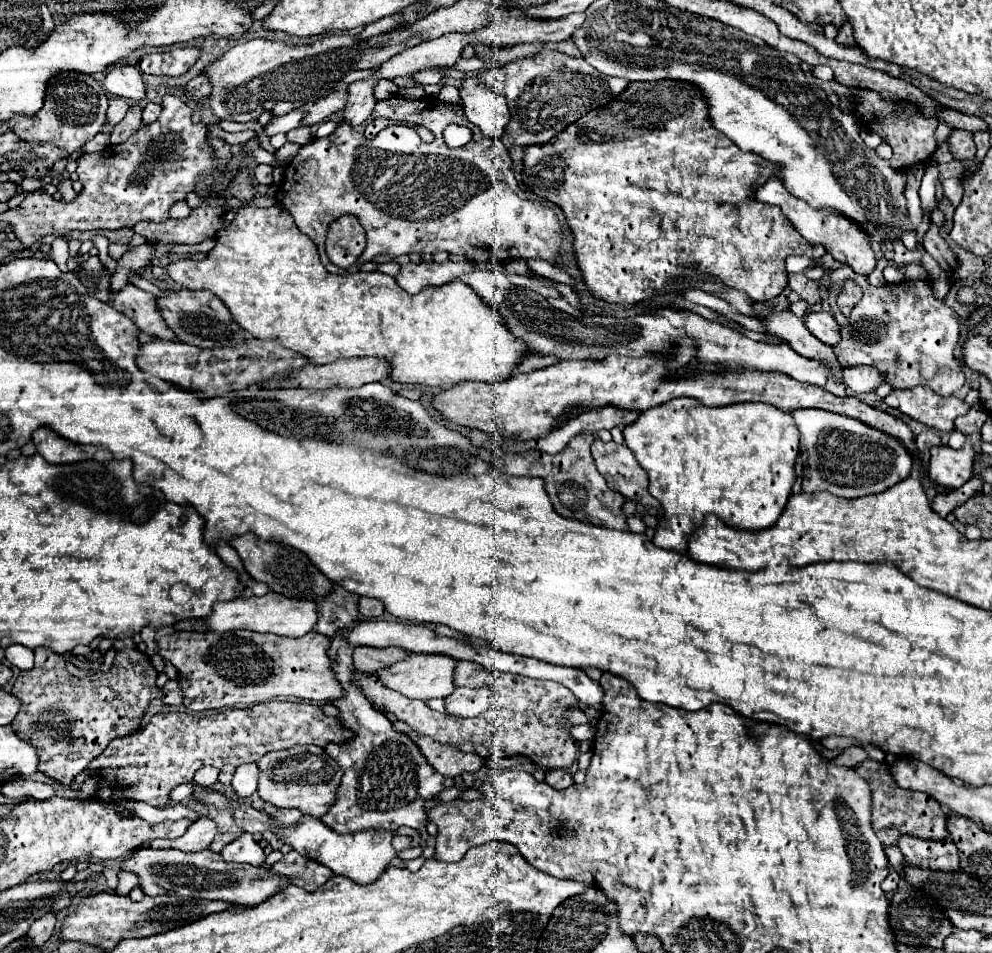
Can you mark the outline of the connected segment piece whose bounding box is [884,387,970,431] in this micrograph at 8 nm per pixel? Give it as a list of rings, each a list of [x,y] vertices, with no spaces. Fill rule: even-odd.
[[[928,387],[894,389],[884,403],[938,431],[952,431],[954,419],[970,411],[970,405],[964,399],[942,397]]]

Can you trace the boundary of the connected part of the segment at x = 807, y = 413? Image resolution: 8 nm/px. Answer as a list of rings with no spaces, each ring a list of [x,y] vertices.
[[[796,409],[790,413],[800,431],[800,461],[804,465],[802,489],[806,493],[828,491],[836,497],[854,499],[890,489],[910,475],[910,451],[884,431],[874,431],[858,419],[822,409]]]

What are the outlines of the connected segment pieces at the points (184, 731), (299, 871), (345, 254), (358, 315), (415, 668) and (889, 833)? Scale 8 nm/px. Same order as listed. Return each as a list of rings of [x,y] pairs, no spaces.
[[[268,701],[248,709],[226,709],[204,717],[194,717],[182,711],[156,713],[134,735],[114,739],[108,749],[88,765],[88,773],[100,771],[96,799],[118,801],[130,799],[128,795],[132,793],[140,795],[136,801],[164,807],[168,803],[168,793],[180,783],[192,783],[194,773],[202,765],[220,769],[226,763],[252,763],[270,751],[290,749],[294,745],[312,743],[326,747],[328,743],[348,741],[352,733],[342,729],[340,723],[336,729],[336,723],[338,719],[324,715],[318,705],[300,701]]]
[[[290,851],[284,855],[278,863],[272,867],[276,873],[290,877],[290,883],[306,889],[306,891],[316,891],[320,889],[330,877],[332,871],[324,867],[322,863],[316,863],[314,859],[308,859],[296,851]]]
[[[342,215],[336,223],[330,225],[326,237],[326,253],[334,265],[348,269],[358,261],[366,245],[364,227],[354,215]]]
[[[242,207],[216,233],[216,245],[202,261],[174,259],[166,265],[166,273],[186,289],[212,291],[230,311],[232,319],[258,339],[280,339],[280,343],[296,353],[306,355],[316,365],[326,365],[342,357],[386,357],[392,365],[392,381],[418,383],[448,389],[458,381],[496,383],[510,377],[514,365],[524,357],[522,339],[506,331],[504,319],[492,311],[462,281],[442,287],[428,287],[416,295],[404,293],[394,277],[374,273],[332,275],[324,269],[314,241],[304,235],[292,215],[278,207]]]
[[[410,653],[404,661],[394,663],[388,669],[378,671],[378,677],[386,687],[390,687],[390,689],[394,689],[394,691],[398,691],[398,693],[402,693],[410,699],[420,699],[420,701],[428,701],[432,697],[446,699],[456,689],[456,685],[454,685],[456,663],[458,663],[456,659],[446,657],[446,655],[416,655],[416,653]]]
[[[864,761],[858,767],[858,773],[870,783],[872,789],[872,827],[882,845],[898,845],[900,835],[912,835],[918,839],[928,841],[940,841],[948,837],[946,831],[946,813],[936,799],[924,793],[916,791],[904,791],[902,787],[896,787],[892,783],[892,777],[888,777],[888,765],[880,761]]]

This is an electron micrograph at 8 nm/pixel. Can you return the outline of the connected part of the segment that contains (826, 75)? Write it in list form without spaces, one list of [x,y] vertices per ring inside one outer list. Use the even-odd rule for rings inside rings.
[[[818,65],[818,67],[812,67],[812,77],[814,79],[818,79],[820,83],[824,83],[824,85],[828,85],[828,83],[832,83],[832,69],[830,67],[826,67],[826,65]]]

